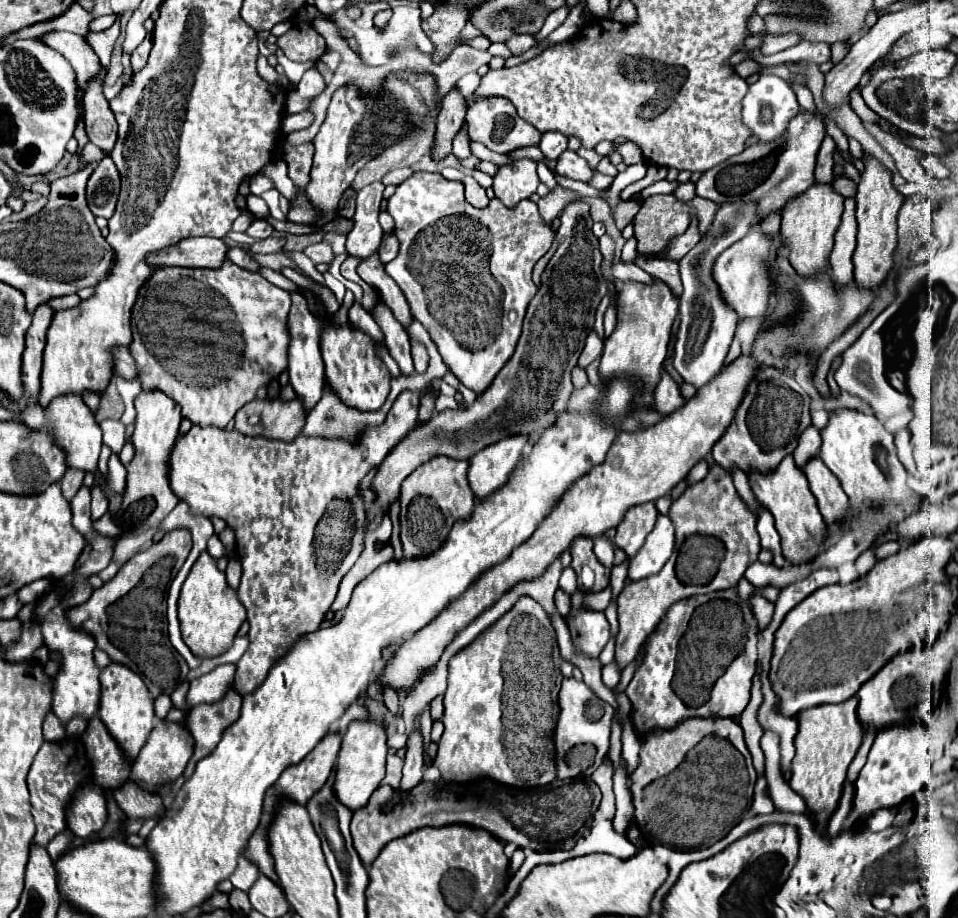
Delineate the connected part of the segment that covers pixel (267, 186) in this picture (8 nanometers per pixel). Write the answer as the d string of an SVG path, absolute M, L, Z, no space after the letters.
M257 174L251 178L249 189L253 195L260 196L272 188L274 188L274 184L268 177Z

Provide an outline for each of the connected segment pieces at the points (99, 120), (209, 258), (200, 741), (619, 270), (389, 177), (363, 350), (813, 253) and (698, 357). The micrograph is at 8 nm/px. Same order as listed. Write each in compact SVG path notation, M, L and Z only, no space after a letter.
M100 65L98 77L94 77L90 81L90 85L86 87L84 121L86 121L88 139L94 145L98 145L100 149L104 149L106 153L110 153L110 149L114 149L116 139L118 139L118 125L116 125L114 113L112 113L112 109L102 93L104 75L106 75L106 69Z
M190 237L170 245L170 249L162 249L158 253L150 253L146 257L148 265L176 265L176 267L220 267L226 259L226 243L214 237Z
M230 689L220 701L216 703L202 703L190 709L186 717L186 727L194 737L194 753L184 769L184 777L188 779L196 767L196 763L214 749L222 737L222 731L232 725L240 717L242 697L238 691Z
M618 261L612 265L612 275L616 279L622 279L622 281L642 281L642 283L650 283L650 275L646 271L642 271L638 265L634 263L626 263L626 261Z
M394 169L394 171L390 171L390 173L384 175L382 183L384 183L384 185L390 185L390 183L392 183L392 185L398 185L398 183L406 181L410 175L412 175L412 169Z
M334 325L322 333L322 357L326 365L326 381L340 393L340 397L358 409L376 411L384 405L390 393L390 373L382 359L378 359L374 341L364 331L348 325Z
M812 183L812 187L792 197L782 209L782 227L780 235L790 249L790 263L798 271L798 275L814 275L820 269L826 269L828 255L834 243L834 231L840 225L840 217L844 211L844 197L834 189L832 183Z
M746 201L720 205L706 235L702 235L698 245L678 261L684 291L680 297L680 331L676 341L674 367L682 375L682 379L694 387L706 385L720 371L738 327L738 315L734 313L734 309L730 309L730 305L726 305L726 301L722 301L722 291L714 281L714 261L732 243L758 229L760 223L762 217L758 217L758 205L746 205Z

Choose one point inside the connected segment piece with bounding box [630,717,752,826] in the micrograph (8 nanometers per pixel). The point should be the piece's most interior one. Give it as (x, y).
(661, 752)

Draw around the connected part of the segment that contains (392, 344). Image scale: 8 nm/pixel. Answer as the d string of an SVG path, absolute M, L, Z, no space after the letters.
M378 299L378 309L374 309L374 319L380 325L384 333L384 345L388 347L390 355L398 361L400 371L404 375L412 375L414 361L410 355L410 335L406 327L390 313L390 309L386 309L386 303L380 299Z

